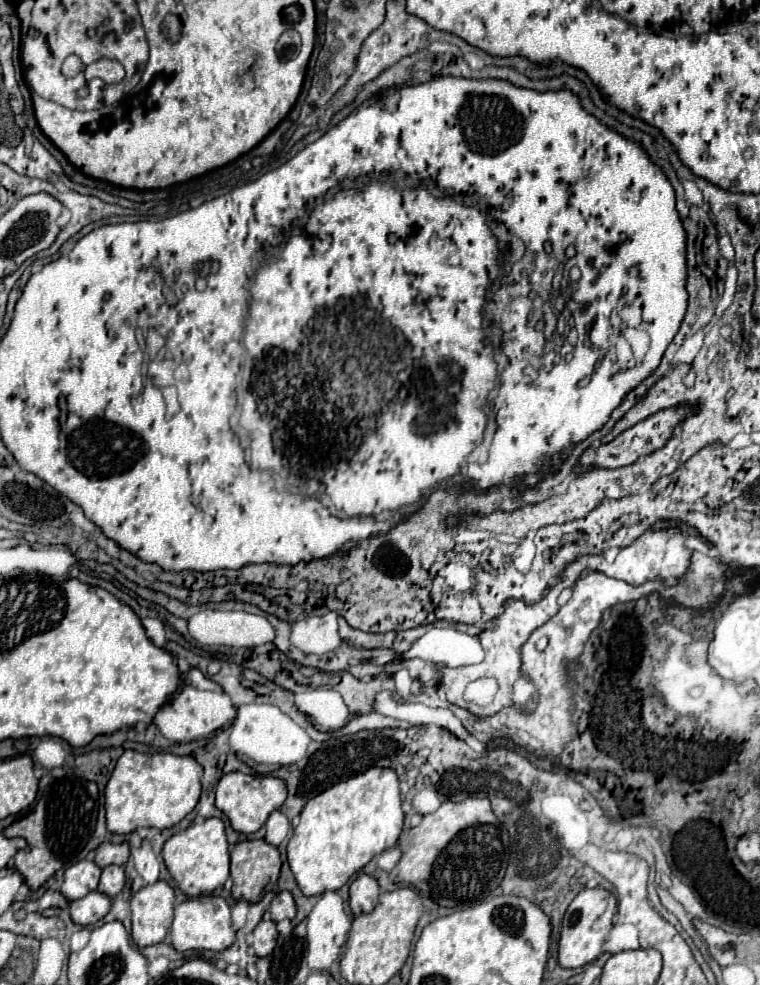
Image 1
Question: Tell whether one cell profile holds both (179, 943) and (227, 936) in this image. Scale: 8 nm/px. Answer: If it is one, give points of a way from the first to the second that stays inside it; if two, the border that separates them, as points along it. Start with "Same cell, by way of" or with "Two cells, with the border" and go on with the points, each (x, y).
Same cell, by way of (195, 945)

